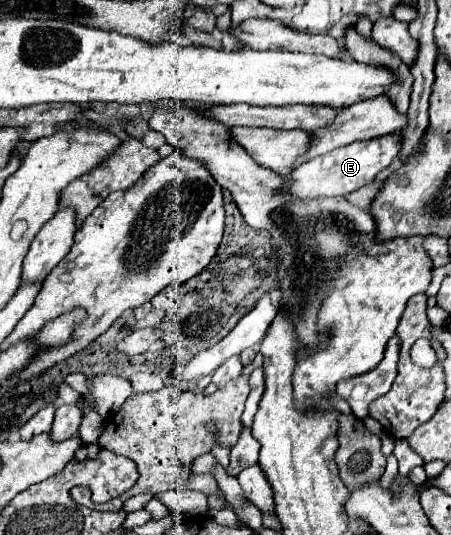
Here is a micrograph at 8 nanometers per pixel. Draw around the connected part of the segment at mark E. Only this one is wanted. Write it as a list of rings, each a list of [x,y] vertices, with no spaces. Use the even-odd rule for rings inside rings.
[[[391,133],[383,137],[375,137],[371,141],[355,141],[347,147],[339,147],[327,155],[319,155],[307,163],[301,163],[287,179],[289,179],[289,193],[297,197],[333,197],[333,195],[347,195],[355,189],[361,189],[375,181],[375,177],[387,169],[393,159],[399,157],[403,147],[403,135]]]

